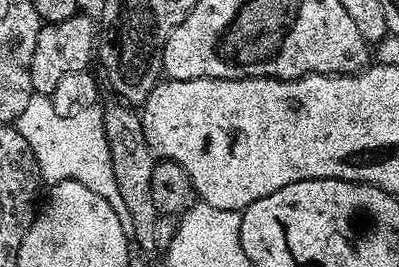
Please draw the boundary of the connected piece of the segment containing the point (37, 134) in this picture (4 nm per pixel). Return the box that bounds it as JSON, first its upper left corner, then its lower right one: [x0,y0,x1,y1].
[16,95,129,228]

